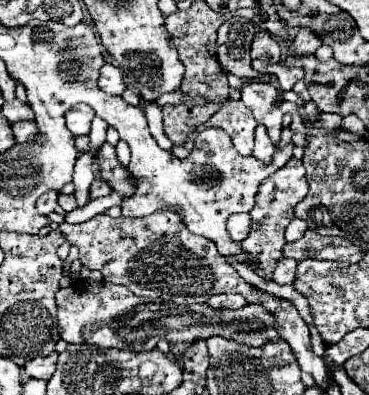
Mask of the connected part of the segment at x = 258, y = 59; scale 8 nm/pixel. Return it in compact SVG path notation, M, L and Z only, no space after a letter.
M258 31L254 35L250 57L252 57L252 67L256 71L264 71L266 67L276 65L280 61L280 55L282 55L282 49L270 33Z

